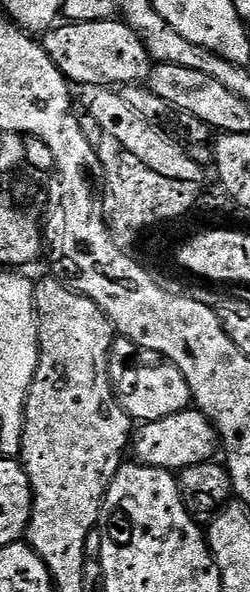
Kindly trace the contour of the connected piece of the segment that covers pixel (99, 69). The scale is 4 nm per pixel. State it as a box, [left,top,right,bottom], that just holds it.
[41,18,153,90]

